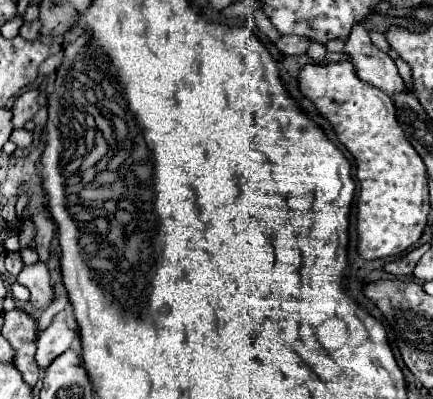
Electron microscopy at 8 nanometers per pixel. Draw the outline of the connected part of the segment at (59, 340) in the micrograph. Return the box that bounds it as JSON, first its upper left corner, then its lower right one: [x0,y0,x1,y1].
[36,313,76,367]

